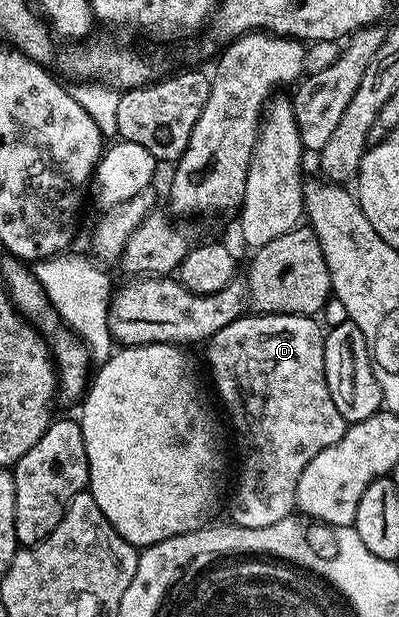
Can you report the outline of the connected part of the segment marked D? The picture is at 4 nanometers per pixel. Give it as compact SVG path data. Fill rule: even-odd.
M245 314L238 317L230 326L222 326L218 334L214 334L206 341L208 348L208 368L212 371L212 384L216 387L215 399L224 403L228 411L228 420L232 423L232 432L236 435L236 448L240 451L240 473L236 476L236 489L232 492L231 523L240 528L262 530L262 526L274 526L274 522L282 522L286 517L293 515L296 508L296 491L298 478L302 478L302 470L306 470L309 462L314 462L314 457L322 454L326 446L334 446L342 438L346 421L342 414L338 414L338 406L334 406L334 398L330 398L330 386L326 386L324 373L324 337L325 329L320 329L319 319L311 316L266 316L263 314Z

